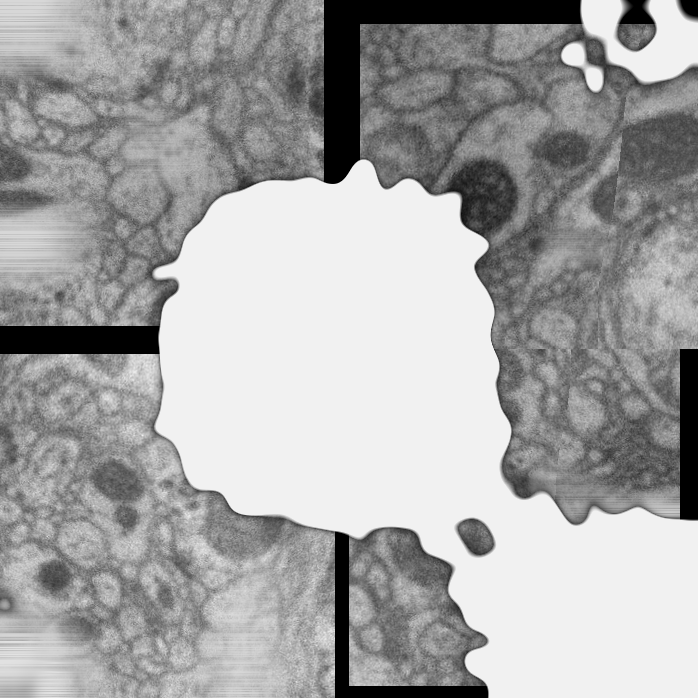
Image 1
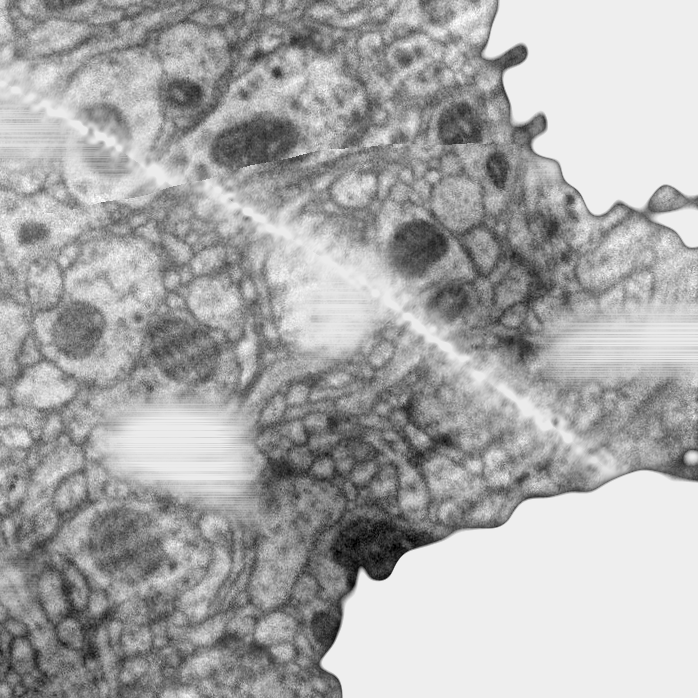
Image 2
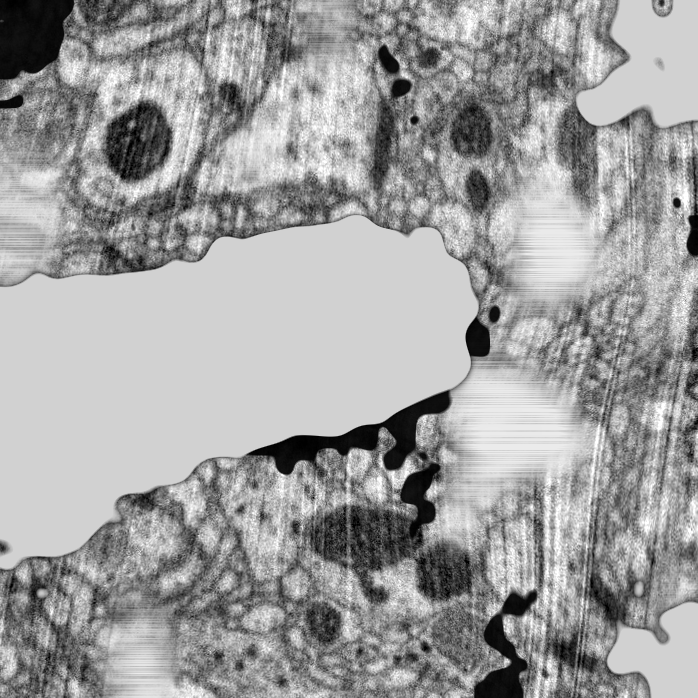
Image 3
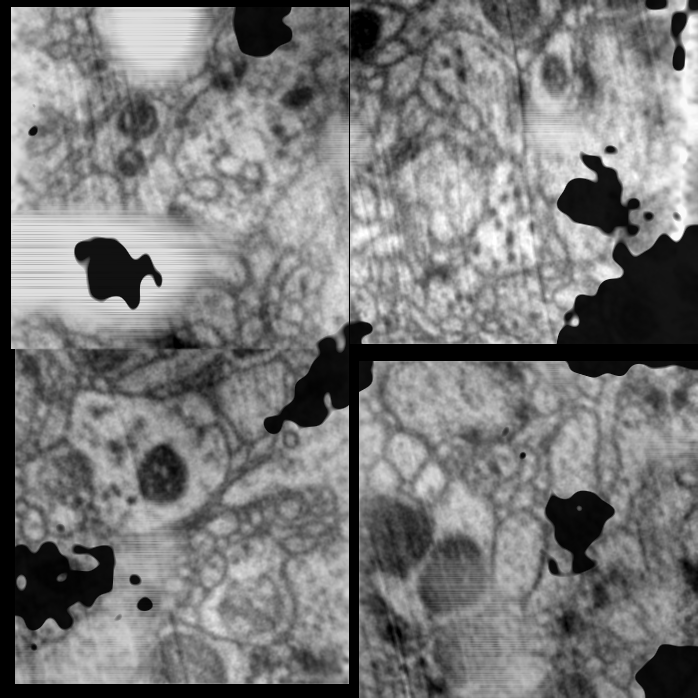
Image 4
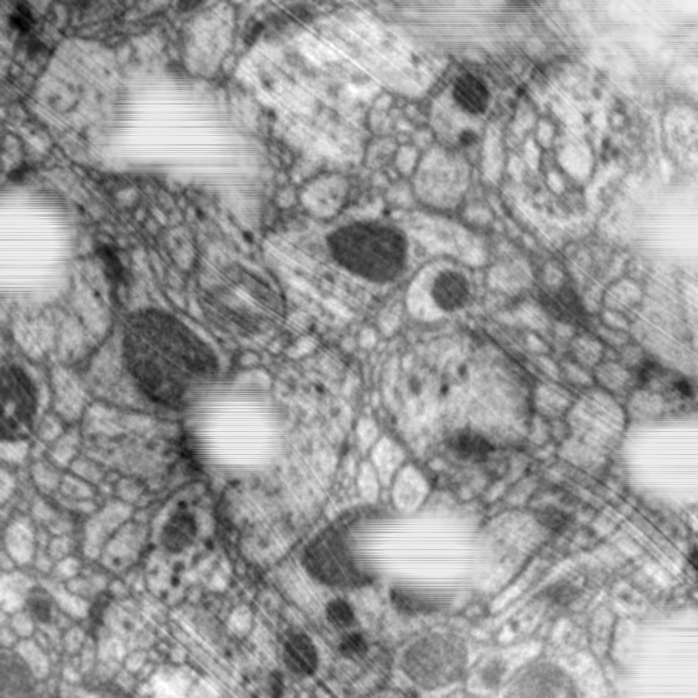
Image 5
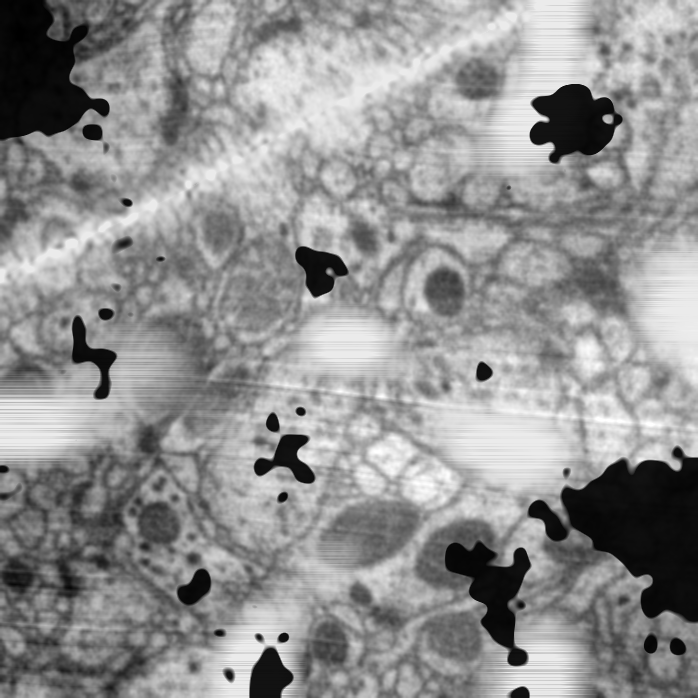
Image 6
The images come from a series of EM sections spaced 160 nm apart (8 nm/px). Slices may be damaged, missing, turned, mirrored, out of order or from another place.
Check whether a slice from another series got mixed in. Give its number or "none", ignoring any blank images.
none

